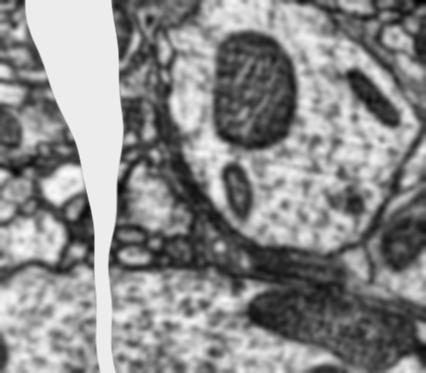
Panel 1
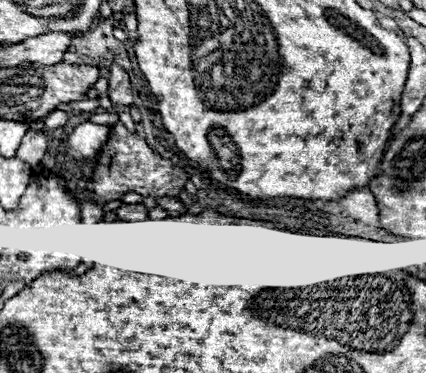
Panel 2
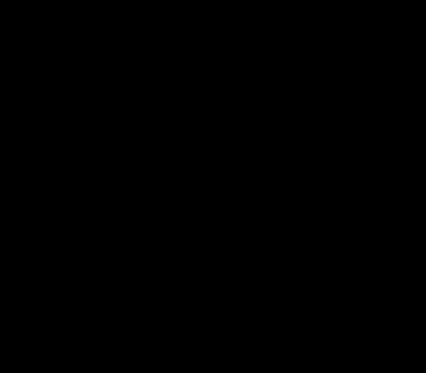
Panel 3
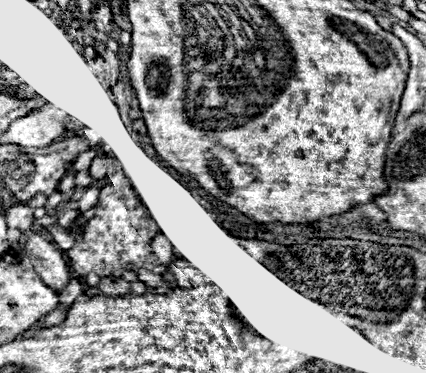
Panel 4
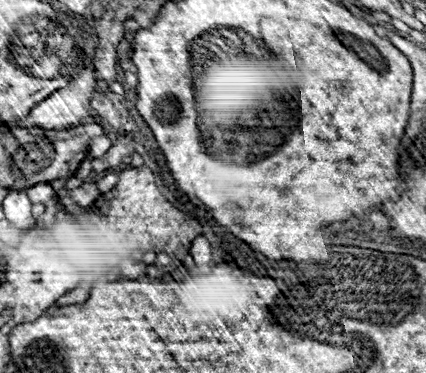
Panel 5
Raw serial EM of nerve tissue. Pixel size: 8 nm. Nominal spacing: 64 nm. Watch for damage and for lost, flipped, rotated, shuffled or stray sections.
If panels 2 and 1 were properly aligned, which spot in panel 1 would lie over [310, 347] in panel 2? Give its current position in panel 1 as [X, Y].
[312, 359]

